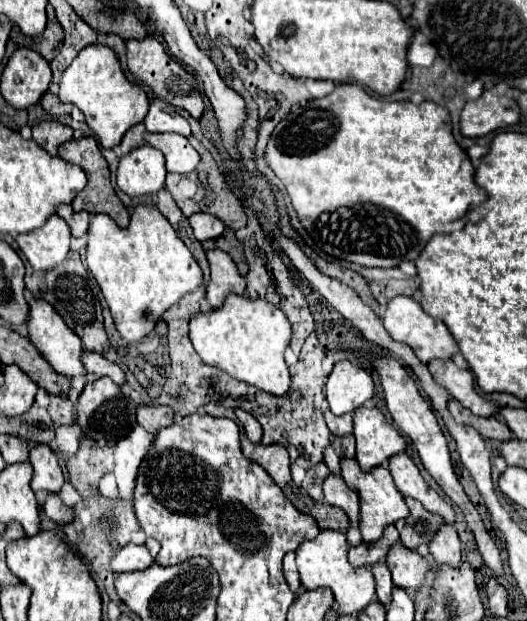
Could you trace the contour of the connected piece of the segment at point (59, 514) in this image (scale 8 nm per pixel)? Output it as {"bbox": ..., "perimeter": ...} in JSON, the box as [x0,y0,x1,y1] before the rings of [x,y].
{"bbox":[43,495,73,525],"perimeter":[[[49,495],[43,503],[43,513],[57,525],[67,525],[73,521],[73,511],[69,507],[65,507],[59,499],[59,495]]]}

